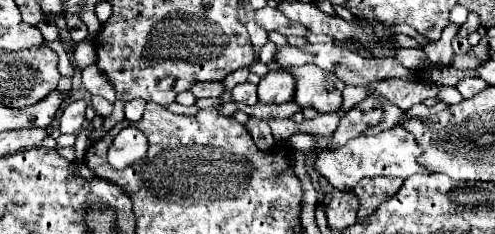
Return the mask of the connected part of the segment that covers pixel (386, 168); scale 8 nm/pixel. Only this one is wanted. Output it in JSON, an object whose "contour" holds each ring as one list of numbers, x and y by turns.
{"contour":[[400,125,380,131,378,135,360,135,356,139,350,139,342,147,318,147,314,169,318,175,322,175,332,187,336,189,354,189,354,185,364,177,380,177,380,175,392,175,408,179,416,173,428,173,416,163,418,157,418,143,414,137,404,131]]}

